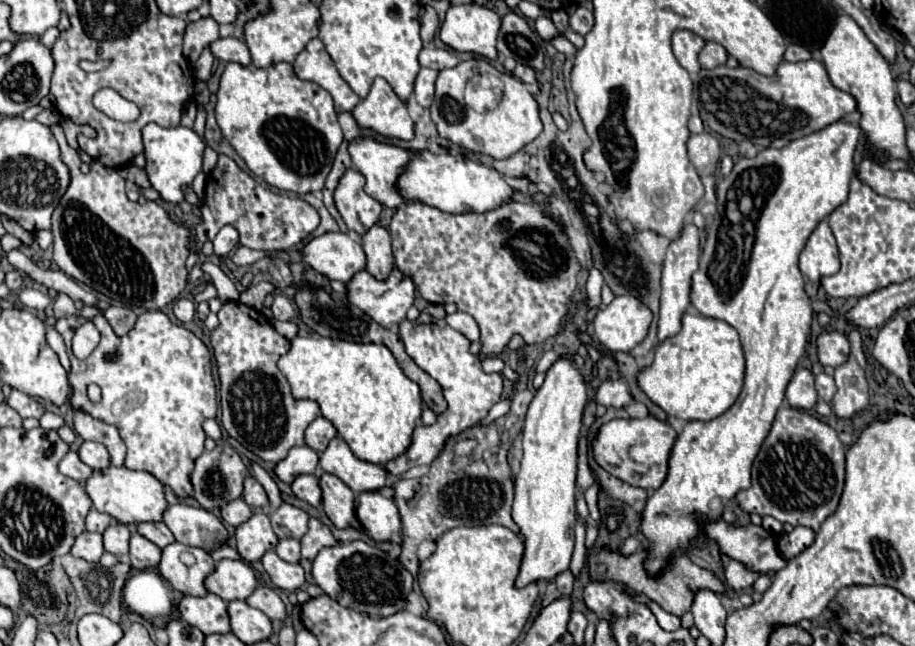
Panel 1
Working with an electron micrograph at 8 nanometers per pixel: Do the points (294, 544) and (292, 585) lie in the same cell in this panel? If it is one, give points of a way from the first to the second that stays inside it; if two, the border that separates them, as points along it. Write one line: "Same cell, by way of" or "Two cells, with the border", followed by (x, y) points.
Two cells, with the border (274, 550), (278, 554), (278, 557), (280, 557), (280, 559), (283, 559), (288, 563), (299, 564)

